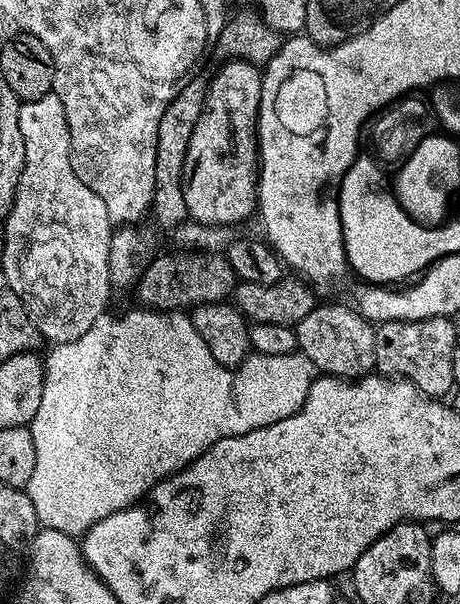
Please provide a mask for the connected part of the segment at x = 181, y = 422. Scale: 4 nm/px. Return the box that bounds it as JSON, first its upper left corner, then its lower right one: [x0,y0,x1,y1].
[26,307,317,538]

